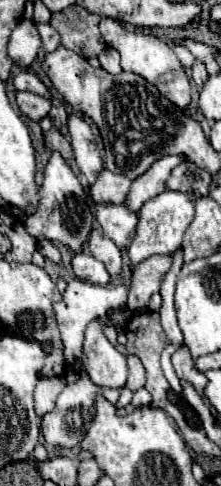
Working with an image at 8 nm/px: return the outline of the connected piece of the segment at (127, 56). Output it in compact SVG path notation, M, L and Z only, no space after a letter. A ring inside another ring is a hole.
M104 17L100 21L100 33L106 41L108 47L114 47L120 53L120 65L124 71L132 71L140 77L144 77L148 83L152 83L154 87L158 87L158 91L170 99L176 107L188 107L190 103L190 81L188 75L182 67L182 63L178 61L176 53L158 37L154 35L144 35L144 33L134 33L134 31L126 31L118 21Z

